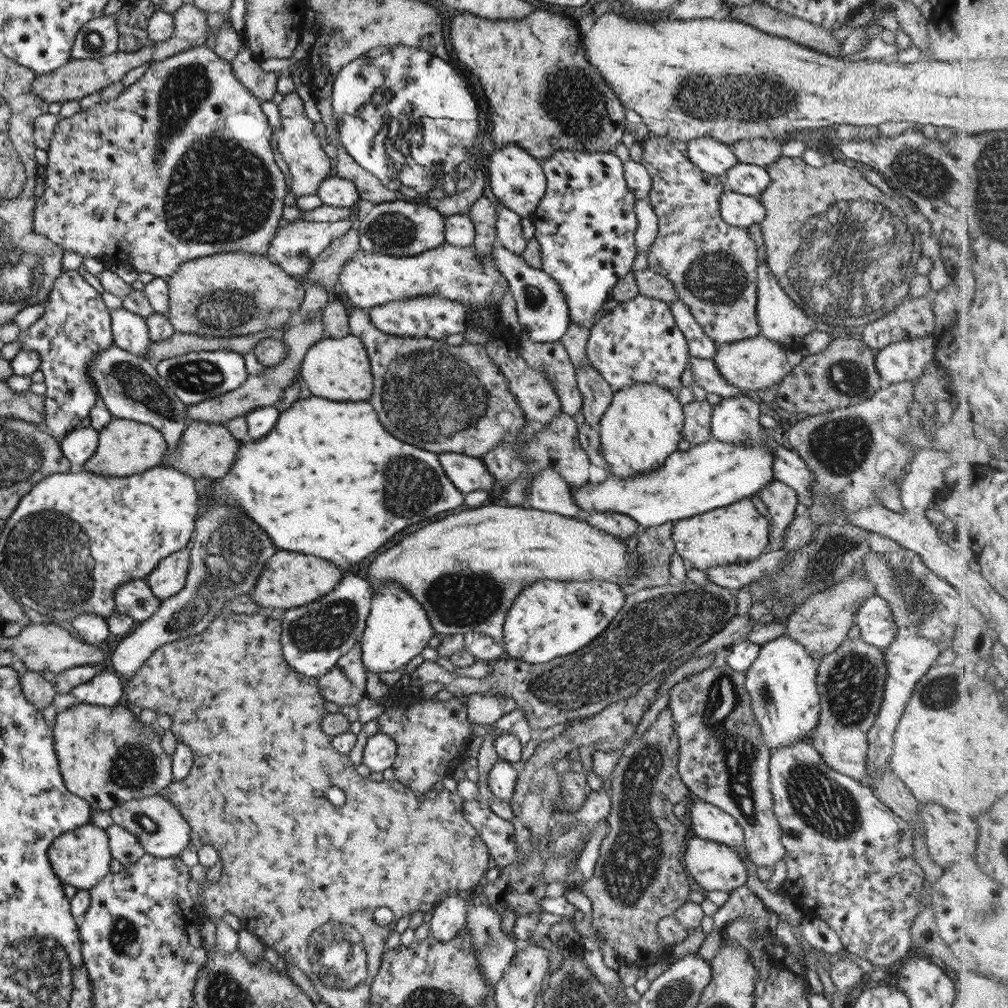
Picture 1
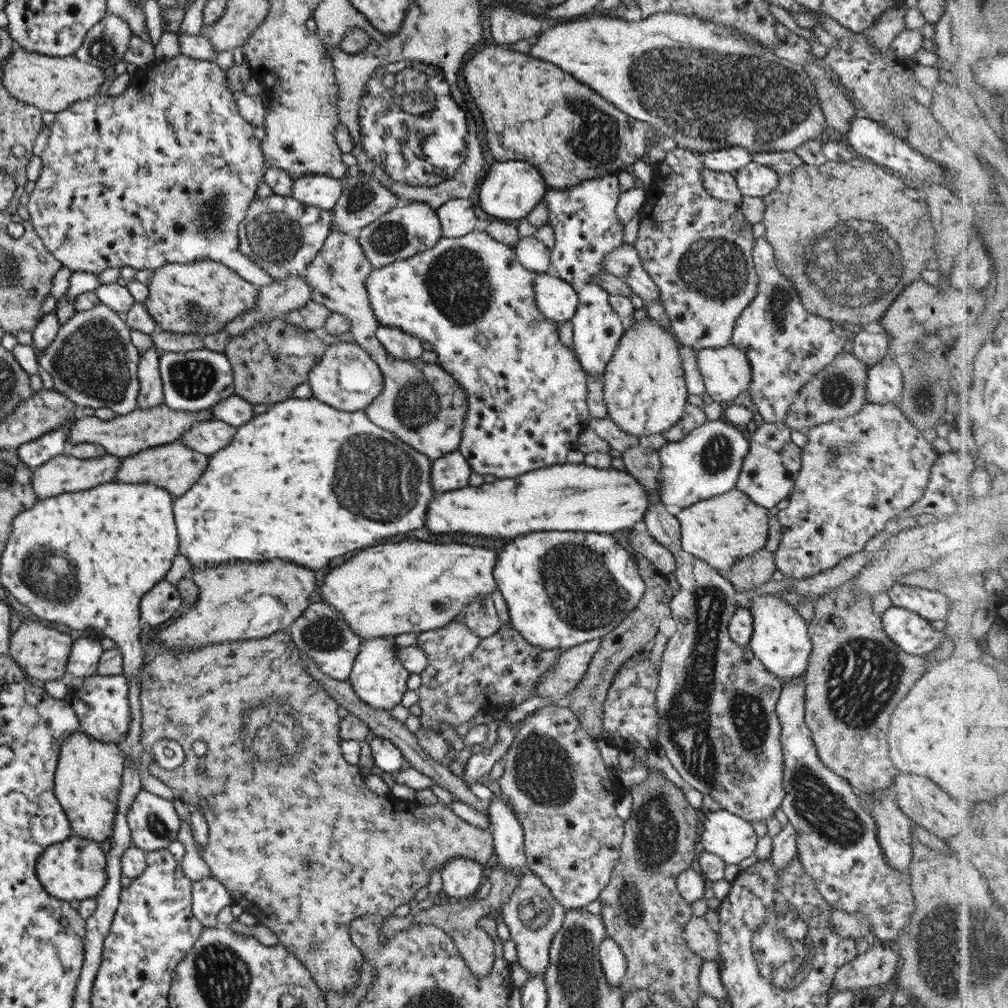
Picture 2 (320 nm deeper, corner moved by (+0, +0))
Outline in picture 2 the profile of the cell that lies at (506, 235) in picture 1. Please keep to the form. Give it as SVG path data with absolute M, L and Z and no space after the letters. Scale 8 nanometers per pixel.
M519 236L513 248L516 260L533 274L543 273L549 268L550 249L533 236Z

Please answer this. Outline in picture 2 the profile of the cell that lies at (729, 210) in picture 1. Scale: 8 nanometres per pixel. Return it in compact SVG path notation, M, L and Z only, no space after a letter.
M702 168L700 172L703 189L708 196L726 203L739 205L742 196L736 188L736 180L733 173L713 172Z

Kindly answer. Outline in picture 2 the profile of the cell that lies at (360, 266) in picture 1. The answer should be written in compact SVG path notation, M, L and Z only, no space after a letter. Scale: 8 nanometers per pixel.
M474 232L464 234L463 236L458 236L457 238L447 238L447 237L439 237L437 242L431 247L428 248L425 252L421 252L415 256L411 256L410 258L399 259L391 264L384 265L382 268L372 269L372 271L367 275L367 278L364 280L365 290L370 302L370 307L372 308L372 313L375 315L377 322L379 325L387 325L393 328L398 328L415 338L418 338L422 342L427 341L433 352L435 352L436 363L447 373L451 375L451 378L454 378L454 381L462 388L462 391L465 393L465 397L467 397L467 403L464 406L466 408L466 413L464 414L461 429L461 438L457 447L457 451L459 451L463 458L467 461L467 464L470 466L473 474L475 475L491 475L494 476L495 479L504 479L504 478L513 478L514 476L522 475L523 473L534 471L535 469L558 465L566 463L565 458L567 458L567 452L569 450L573 450L576 448L576 440L580 433L585 429L586 423L590 415L588 414L588 409L586 405L586 380L585 380L585 372L581 368L579 361L576 357L571 353L571 348L561 344L559 342L558 335L558 325L557 323L552 323L547 319L544 319L544 316L537 310L537 307L534 303L534 290L532 283L532 272L523 268L521 264L516 260L516 254L514 250L505 245L501 244L499 241L493 240L487 233L485 232Z

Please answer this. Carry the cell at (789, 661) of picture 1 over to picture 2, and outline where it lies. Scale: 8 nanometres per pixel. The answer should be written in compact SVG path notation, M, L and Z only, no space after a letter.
M772 594L753 596L749 602L748 612L752 619L752 634L748 648L759 664L779 680L780 684L789 684L795 678L804 676L807 670L809 652L811 652L810 637L807 624L781 597Z

